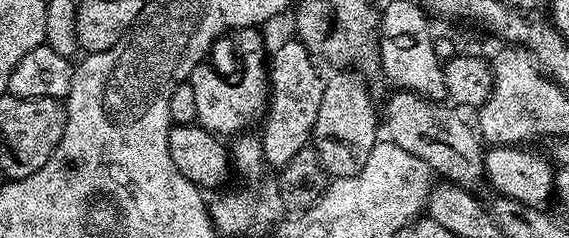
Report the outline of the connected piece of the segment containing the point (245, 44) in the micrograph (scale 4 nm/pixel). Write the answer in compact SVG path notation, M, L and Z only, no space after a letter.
M252 27L249 29L240 29L238 30L237 37L239 37L239 78L236 81L226 81L225 78L222 77L221 74L218 73L215 69L210 69L210 64L204 63L202 65L198 65L195 70L191 73L189 78L189 83L193 87L193 96L197 99L197 115L199 116L198 124L202 125L203 128L208 129L210 133L214 133L216 135L224 135L223 133L229 133L228 135L236 135L240 134L244 131L250 130L252 128L255 116L262 114L264 112L265 106L269 101L269 65L265 60L265 53L263 57L263 41L259 38L260 30L258 28Z

